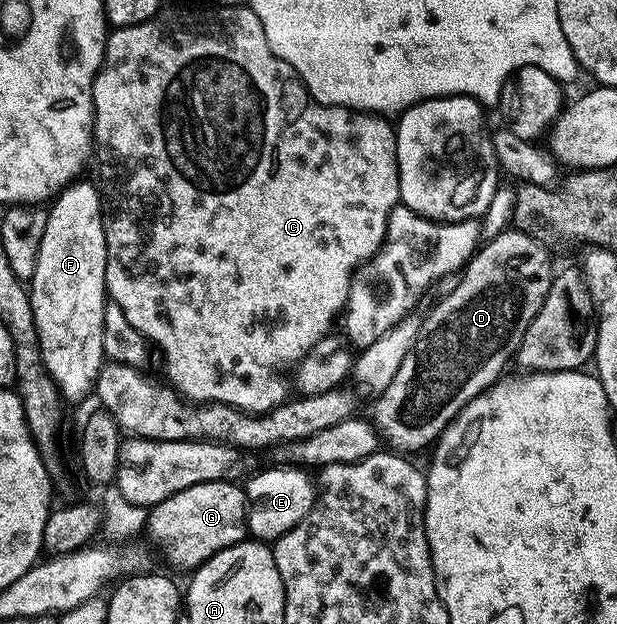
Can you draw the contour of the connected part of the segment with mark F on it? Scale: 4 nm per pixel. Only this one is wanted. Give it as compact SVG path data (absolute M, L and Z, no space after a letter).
M83 182L70 183L54 196L50 204L52 207L47 211L47 224L44 236L41 238L39 256L36 258L36 269L29 280L33 317L47 373L59 387L59 394L67 401L83 399L87 394L90 396L95 389L95 378L105 365L101 341L103 310L109 301L105 281L107 264L107 246L103 228L105 216L100 188L94 182L93 184Z

